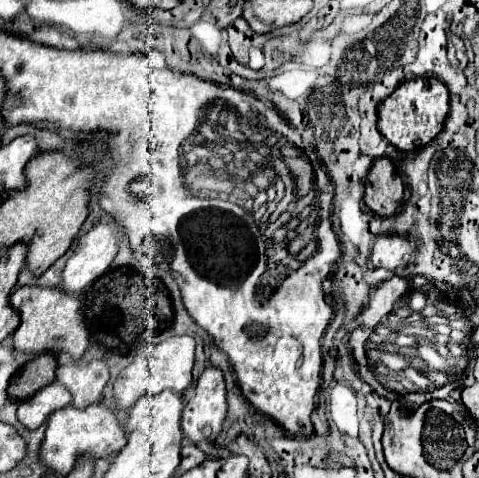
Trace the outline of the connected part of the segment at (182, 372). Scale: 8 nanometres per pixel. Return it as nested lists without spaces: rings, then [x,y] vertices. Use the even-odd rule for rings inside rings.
[[[174,336],[160,344],[146,344],[140,348],[138,358],[126,366],[114,382],[114,398],[118,406],[130,408],[144,394],[160,394],[162,390],[174,390],[182,394],[192,384],[194,368],[194,338],[192,336]]]

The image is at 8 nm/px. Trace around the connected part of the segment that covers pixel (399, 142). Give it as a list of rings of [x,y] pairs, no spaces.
[[[416,78],[400,84],[378,108],[378,130],[392,146],[412,152],[428,144],[442,130],[448,114],[448,88],[438,78]]]

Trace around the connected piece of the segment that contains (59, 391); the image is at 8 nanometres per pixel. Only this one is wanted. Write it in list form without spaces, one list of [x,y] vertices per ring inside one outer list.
[[[54,380],[52,384],[40,388],[34,396],[18,402],[18,420],[28,430],[36,430],[40,424],[48,420],[48,416],[54,410],[60,410],[70,402],[72,402],[70,392],[60,382]]]

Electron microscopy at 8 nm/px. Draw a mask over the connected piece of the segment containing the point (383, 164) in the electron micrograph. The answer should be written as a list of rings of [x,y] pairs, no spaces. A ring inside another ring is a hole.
[[[390,158],[374,160],[366,178],[364,200],[378,216],[390,216],[402,206],[404,182]]]

